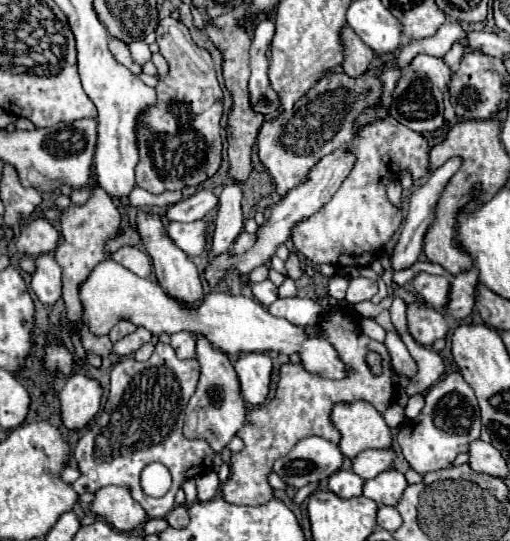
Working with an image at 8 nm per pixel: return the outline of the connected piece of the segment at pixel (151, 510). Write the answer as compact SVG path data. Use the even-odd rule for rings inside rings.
M156 343L152 357L144 363L134 357L116 363L110 373L110 393L104 411L78 441L72 455L80 469L80 477L72 483L74 491L96 493L106 485L126 487L150 519L166 517L174 509L174 495L180 485L190 477L212 471L214 453L210 445L204 439L186 439L182 433L184 409L196 391L198 369L196 359L178 359L174 349L164 343ZM152 461L164 463L172 473L172 487L160 499L144 495L140 487L140 471Z

